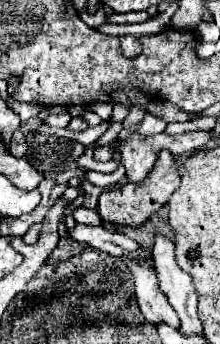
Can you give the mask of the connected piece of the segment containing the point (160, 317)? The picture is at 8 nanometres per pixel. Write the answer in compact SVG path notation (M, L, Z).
M127 263L131 275L135 279L135 295L139 309L147 323L151 325L171 325L179 327L179 317L173 307L167 303L167 297L159 289L157 271L147 271L147 267L139 267L139 263Z

